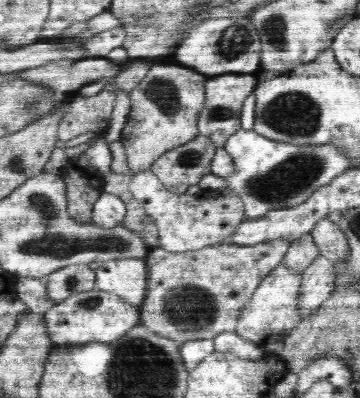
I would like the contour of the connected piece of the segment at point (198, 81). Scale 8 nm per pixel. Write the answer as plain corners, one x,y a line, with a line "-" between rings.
161,59
152,63
149,68
146,78
128,94
131,108
128,121
119,139
126,151
128,165
133,174
150,170
151,165
164,153
172,151
172,149
176,149
176,147
180,147
184,143
189,143
199,134
197,121
200,111
205,106
205,84
210,78
173,60

